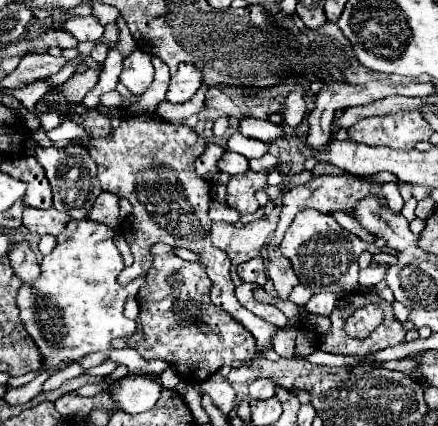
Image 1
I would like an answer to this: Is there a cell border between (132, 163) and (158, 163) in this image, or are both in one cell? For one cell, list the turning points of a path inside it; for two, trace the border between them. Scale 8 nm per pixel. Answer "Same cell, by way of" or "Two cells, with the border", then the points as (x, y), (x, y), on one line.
Same cell, by way of (145, 163)

